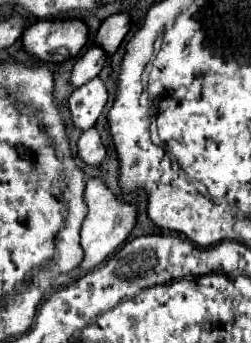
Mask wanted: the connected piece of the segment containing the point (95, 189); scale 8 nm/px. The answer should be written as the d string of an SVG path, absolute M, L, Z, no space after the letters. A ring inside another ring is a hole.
M90 178L86 182L84 200L86 200L86 206L88 206L86 218L82 222L82 238L80 238L80 246L84 250L84 260L72 272L72 276L80 276L80 274L86 274L86 272L94 270L110 254L114 254L114 250L118 250L126 242L126 238L130 236L130 232L134 228L134 222L136 222L136 204L126 202L126 200L118 200L106 188L106 184L100 178Z

